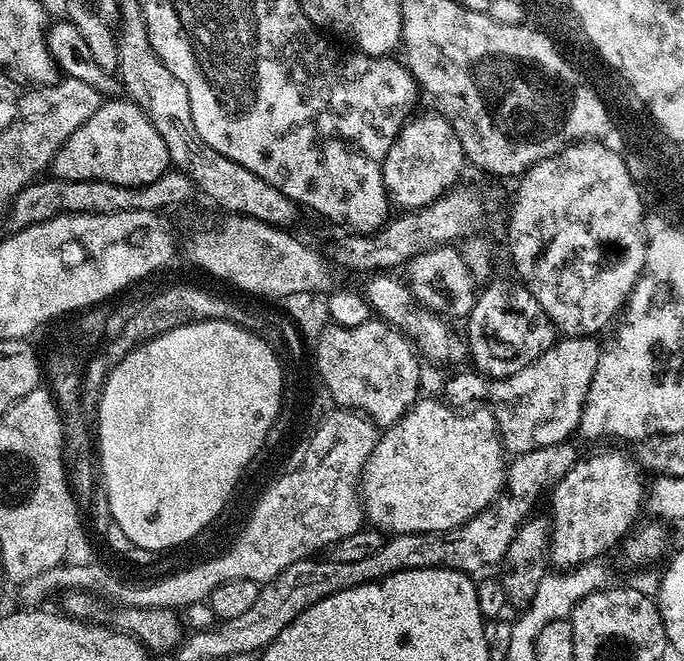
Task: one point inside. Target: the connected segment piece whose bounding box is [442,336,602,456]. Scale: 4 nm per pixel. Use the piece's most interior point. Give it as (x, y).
(540, 405)

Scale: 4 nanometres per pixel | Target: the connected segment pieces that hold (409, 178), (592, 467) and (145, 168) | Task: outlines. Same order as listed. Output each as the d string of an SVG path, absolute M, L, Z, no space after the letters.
M438 112L417 116L405 121L384 155L383 186L389 203L401 211L424 208L436 200L459 181L462 166L466 164L462 144L444 116Z
M600 452L585 460L577 459L575 466L550 492L550 560L557 569L599 561L607 548L617 545L632 531L641 519L640 508L642 512L646 500L646 484L640 481L640 476L642 469L635 459L620 452Z
M108 98L57 149L50 172L57 180L101 180L118 186L140 186L154 182L169 168L166 144L144 111L127 98Z

